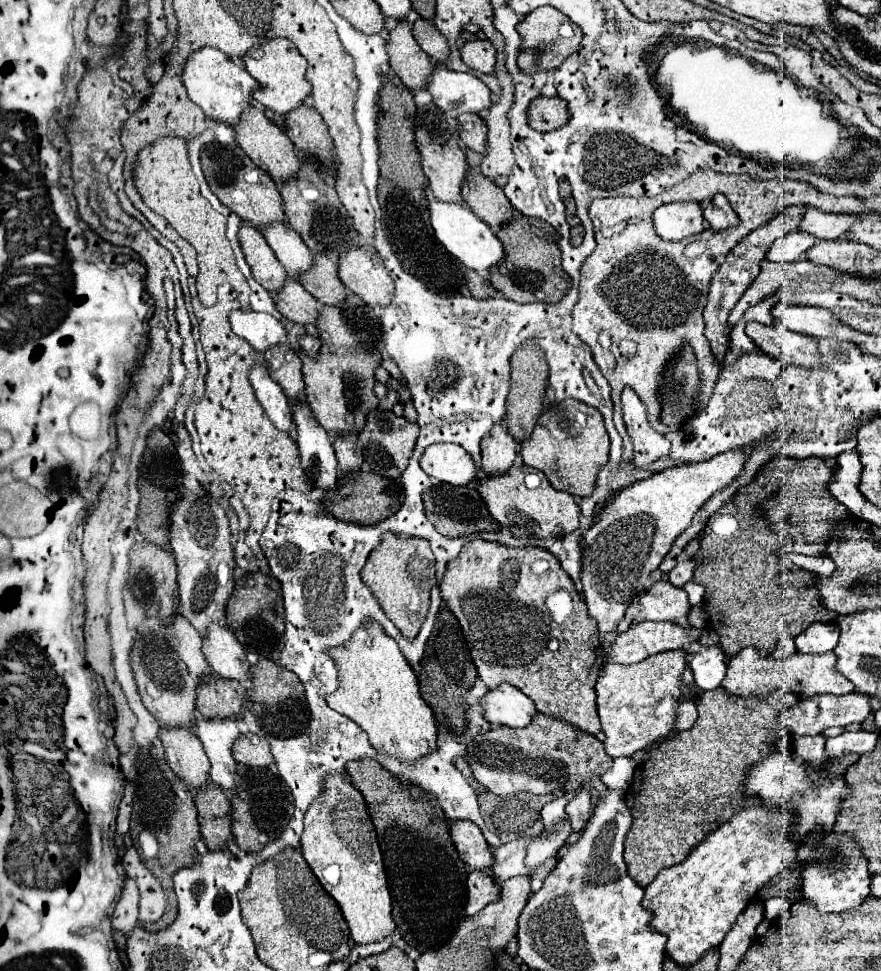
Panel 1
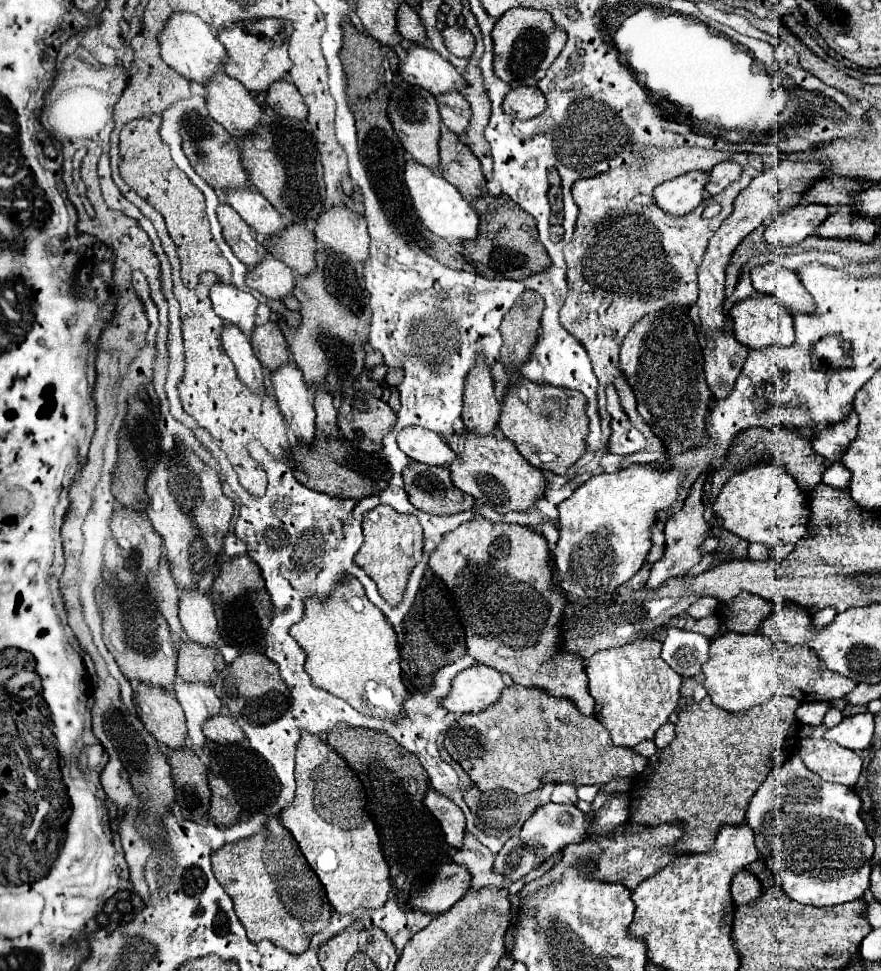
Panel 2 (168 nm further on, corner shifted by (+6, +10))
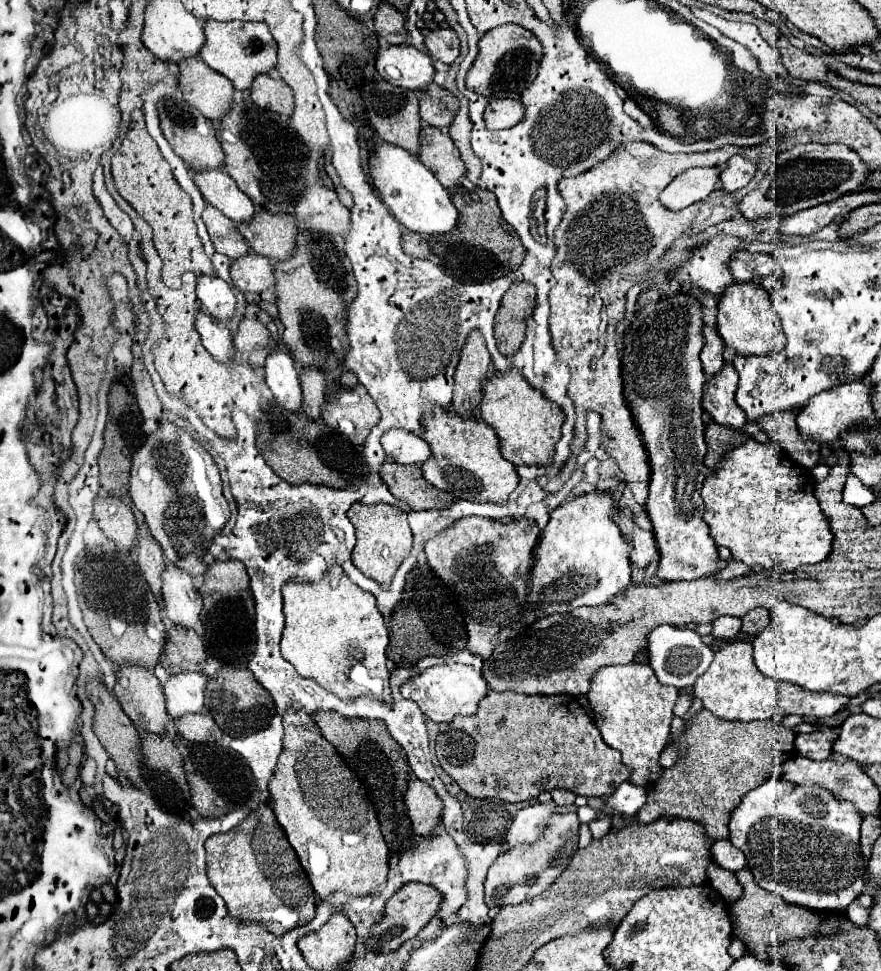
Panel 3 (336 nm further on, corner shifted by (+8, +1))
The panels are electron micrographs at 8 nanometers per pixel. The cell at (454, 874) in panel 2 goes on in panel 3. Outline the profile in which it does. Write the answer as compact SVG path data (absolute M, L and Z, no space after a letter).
M422 883L402 885L398 889L398 893L394 893L386 901L382 919L370 927L370 939L364 941L366 951L374 951L374 953L396 951L400 945L404 945L408 939L412 939L428 923L428 919L436 913L438 905L440 905L440 893L436 893L436 889L422 885Z

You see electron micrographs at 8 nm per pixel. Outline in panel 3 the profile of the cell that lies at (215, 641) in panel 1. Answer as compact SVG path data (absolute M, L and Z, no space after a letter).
M166 565L162 571L162 601L166 615L176 625L200 629L202 597L194 587L192 577L176 565Z

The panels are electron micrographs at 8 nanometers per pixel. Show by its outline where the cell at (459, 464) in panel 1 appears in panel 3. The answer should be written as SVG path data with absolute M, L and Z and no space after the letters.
M390 429L380 437L380 445L388 459L396 463L424 463L430 457L430 449L426 441L422 441L418 435L402 431L402 429Z

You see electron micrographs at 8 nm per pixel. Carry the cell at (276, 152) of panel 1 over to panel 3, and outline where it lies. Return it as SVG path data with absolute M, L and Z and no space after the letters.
M200 57L178 63L178 85L188 105L196 107L206 119L218 123L228 111L234 85L218 71L210 69Z

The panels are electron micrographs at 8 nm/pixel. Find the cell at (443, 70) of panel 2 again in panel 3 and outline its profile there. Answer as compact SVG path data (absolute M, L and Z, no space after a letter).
M380 45L376 53L376 71L392 85L404 89L424 89L434 81L432 59L412 45Z

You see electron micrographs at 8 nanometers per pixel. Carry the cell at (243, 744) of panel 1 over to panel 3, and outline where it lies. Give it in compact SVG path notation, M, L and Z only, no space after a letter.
M188 713L180 719L174 719L174 729L186 739L186 741L198 741L198 743L214 743L222 737L222 731L214 723L210 715L200 713Z

